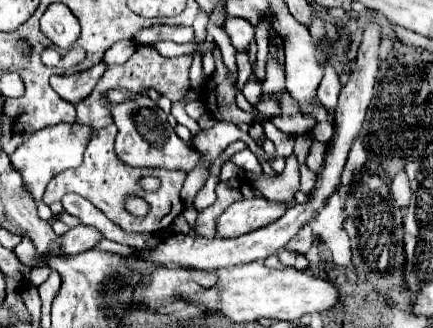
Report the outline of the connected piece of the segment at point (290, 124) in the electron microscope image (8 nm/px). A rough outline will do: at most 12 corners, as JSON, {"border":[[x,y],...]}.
{"border":[[284,92],[284,114],[274,118],[278,130],[296,136],[316,122],[300,114],[298,104]]}

